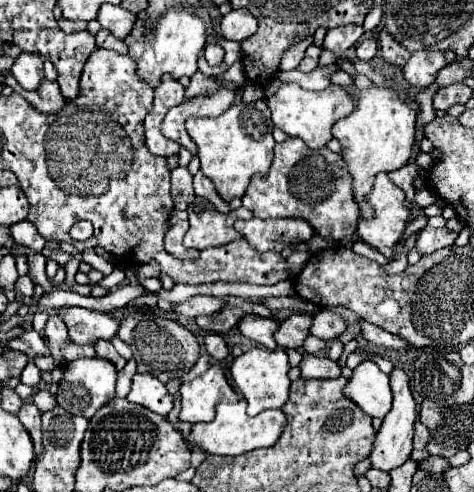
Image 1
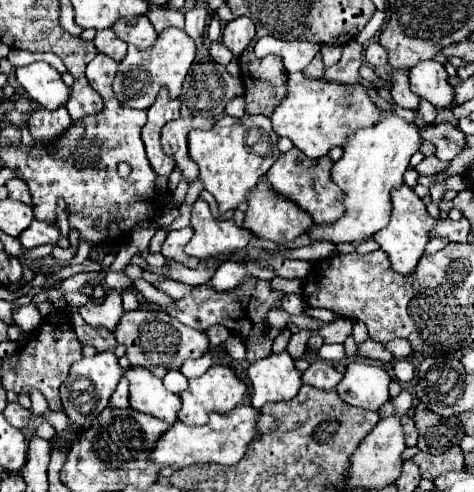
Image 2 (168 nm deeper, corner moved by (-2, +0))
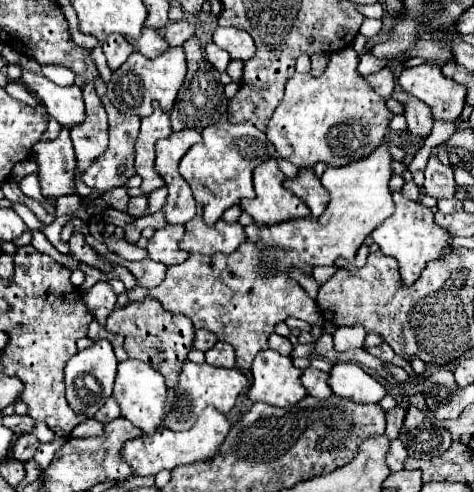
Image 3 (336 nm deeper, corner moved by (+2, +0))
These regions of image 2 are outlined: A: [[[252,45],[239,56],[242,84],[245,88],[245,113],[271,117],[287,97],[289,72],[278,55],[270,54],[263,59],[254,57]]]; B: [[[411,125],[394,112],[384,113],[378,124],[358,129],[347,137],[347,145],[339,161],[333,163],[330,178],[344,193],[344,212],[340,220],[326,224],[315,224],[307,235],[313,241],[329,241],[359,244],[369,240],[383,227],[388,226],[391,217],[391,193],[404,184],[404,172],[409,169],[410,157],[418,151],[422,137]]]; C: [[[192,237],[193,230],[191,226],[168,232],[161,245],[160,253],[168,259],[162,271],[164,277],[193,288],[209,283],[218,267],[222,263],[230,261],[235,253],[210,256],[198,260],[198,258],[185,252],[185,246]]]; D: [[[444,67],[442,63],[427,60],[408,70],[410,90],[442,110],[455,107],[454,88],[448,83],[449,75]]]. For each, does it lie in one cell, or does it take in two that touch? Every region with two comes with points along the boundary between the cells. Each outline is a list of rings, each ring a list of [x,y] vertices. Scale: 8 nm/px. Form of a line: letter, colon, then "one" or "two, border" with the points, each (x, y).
A: one
B: one
C: two, border (168, 260), (175, 260), (190, 268), (195, 267), (199, 260)
D: one

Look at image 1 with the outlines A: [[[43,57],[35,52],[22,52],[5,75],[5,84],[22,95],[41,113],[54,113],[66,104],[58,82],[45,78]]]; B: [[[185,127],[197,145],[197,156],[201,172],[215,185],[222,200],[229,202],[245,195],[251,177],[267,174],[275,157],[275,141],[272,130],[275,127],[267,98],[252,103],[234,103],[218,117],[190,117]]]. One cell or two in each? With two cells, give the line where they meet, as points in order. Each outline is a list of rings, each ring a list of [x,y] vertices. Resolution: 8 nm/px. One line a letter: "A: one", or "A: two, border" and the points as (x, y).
A: two, border (8, 73), (25, 89), (35, 89), (45, 78)
B: one

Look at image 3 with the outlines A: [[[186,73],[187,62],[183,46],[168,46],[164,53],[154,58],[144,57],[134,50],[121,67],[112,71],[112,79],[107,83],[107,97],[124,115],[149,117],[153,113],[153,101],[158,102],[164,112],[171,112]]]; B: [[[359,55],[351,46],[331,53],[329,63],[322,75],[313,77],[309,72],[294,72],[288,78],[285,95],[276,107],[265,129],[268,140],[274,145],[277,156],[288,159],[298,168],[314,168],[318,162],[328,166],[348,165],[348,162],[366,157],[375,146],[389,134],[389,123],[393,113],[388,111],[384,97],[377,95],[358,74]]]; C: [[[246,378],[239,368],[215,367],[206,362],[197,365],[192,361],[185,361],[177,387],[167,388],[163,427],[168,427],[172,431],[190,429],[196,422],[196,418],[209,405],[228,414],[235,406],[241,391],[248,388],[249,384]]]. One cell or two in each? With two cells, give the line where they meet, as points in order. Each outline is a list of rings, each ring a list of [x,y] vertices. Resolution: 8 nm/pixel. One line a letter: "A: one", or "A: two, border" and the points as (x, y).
A: one
B: one
C: one

